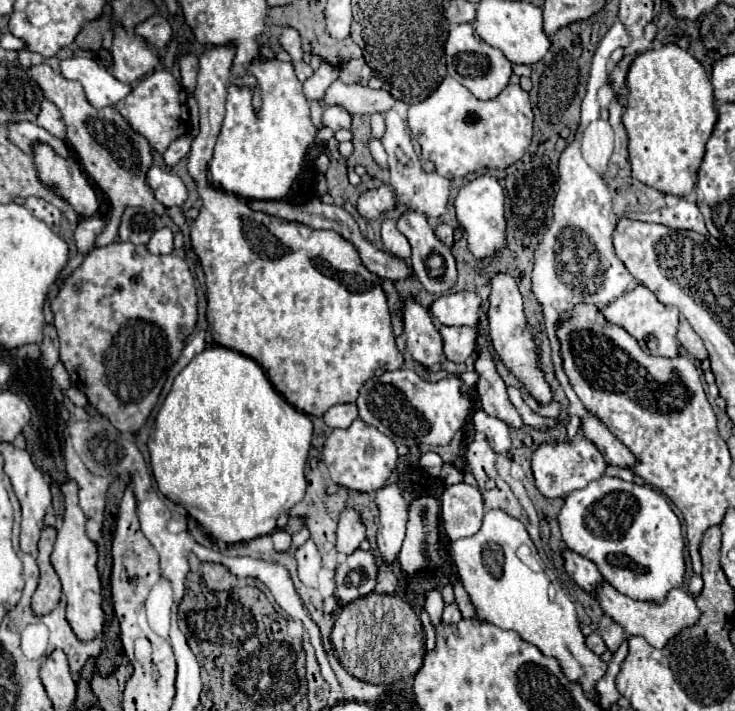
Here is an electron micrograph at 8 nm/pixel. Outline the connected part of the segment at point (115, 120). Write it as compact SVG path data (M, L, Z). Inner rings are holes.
M36 65L30 69L30 77L40 85L46 99L58 105L64 123L66 123L66 141L70 141L74 153L80 157L84 171L98 183L98 187L108 197L111 210L106 221L106 227L96 237L96 247L110 245L118 237L118 225L124 209L128 205L140 205L156 215L168 215L168 209L156 201L152 189L146 183L146 173L152 167L152 147L150 143L136 133L130 123L118 113L114 107L96 109L88 103L80 83L64 79L60 71L52 69L50 65Z

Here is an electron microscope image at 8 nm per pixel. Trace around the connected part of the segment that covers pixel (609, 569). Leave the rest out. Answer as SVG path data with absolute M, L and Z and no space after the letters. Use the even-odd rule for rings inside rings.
M604 475L588 487L572 491L558 521L568 549L596 563L604 579L622 595L636 601L664 603L668 591L684 585L682 525L656 489Z

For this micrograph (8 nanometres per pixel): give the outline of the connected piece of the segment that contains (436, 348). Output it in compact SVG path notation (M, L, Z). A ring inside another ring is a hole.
M406 297L404 305L404 335L406 347L416 363L426 369L442 363L444 341L436 325L432 323L428 311L420 307L412 297Z

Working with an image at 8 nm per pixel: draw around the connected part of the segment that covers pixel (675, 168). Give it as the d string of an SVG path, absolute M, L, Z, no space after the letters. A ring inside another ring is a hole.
M662 45L652 47L634 59L626 85L630 95L622 121L630 137L628 151L632 177L660 193L688 197L696 185L706 141L718 121L714 107L716 101L706 69L688 49Z

